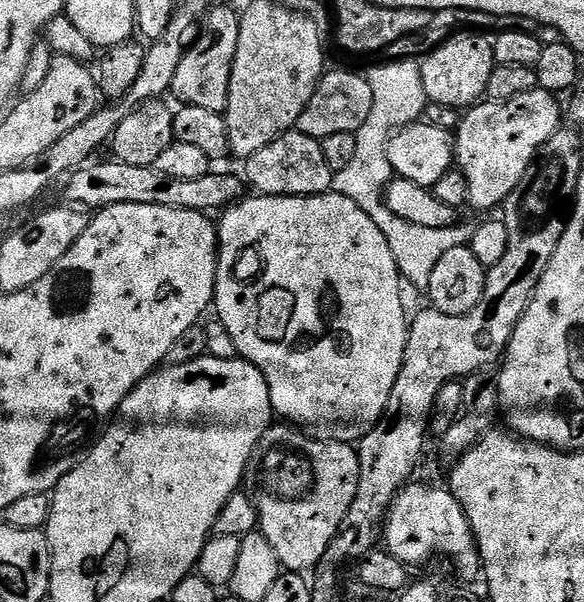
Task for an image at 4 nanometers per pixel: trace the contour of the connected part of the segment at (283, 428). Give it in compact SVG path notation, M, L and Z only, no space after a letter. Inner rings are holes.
M283 421L276 422L264 433L247 462L245 483L255 503L258 530L273 545L273 553L277 553L280 564L288 572L307 573L326 560L329 545L341 521L345 521L353 497L357 497L358 480L359 452L352 444L312 437Z

